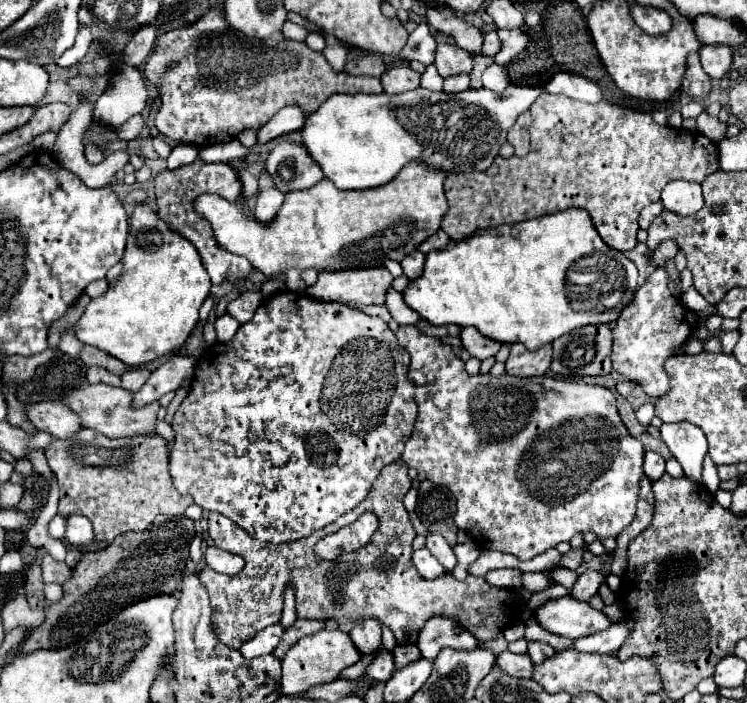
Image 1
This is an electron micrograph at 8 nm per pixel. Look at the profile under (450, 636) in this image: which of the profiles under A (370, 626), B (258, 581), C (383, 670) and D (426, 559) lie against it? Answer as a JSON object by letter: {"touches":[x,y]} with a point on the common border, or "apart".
{"A":"apart","B":{"touches":[450,619]},"C":"apart","D":"apart"}

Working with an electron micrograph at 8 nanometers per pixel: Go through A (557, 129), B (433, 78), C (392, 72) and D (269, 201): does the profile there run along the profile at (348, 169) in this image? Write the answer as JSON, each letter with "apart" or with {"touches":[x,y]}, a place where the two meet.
{"A":{"touches":[475,169]},"B":{"touches":[430,90]},"C":{"touches":[400,92]},"D":"apart"}

